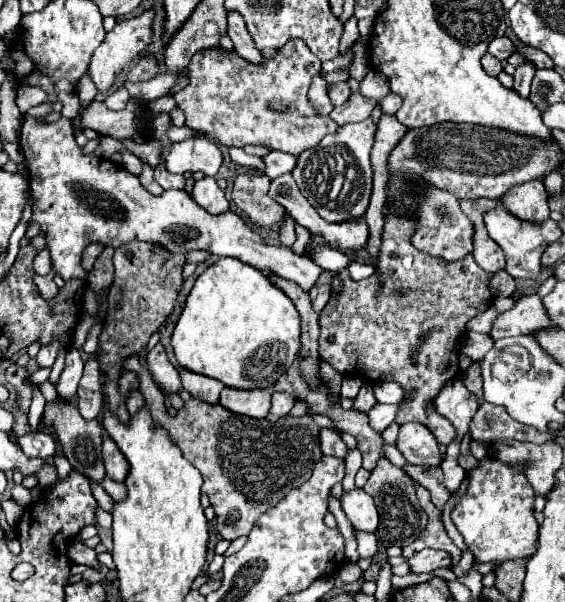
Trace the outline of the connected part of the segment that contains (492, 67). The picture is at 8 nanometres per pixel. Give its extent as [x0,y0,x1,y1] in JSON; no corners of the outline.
[482,53,502,77]

